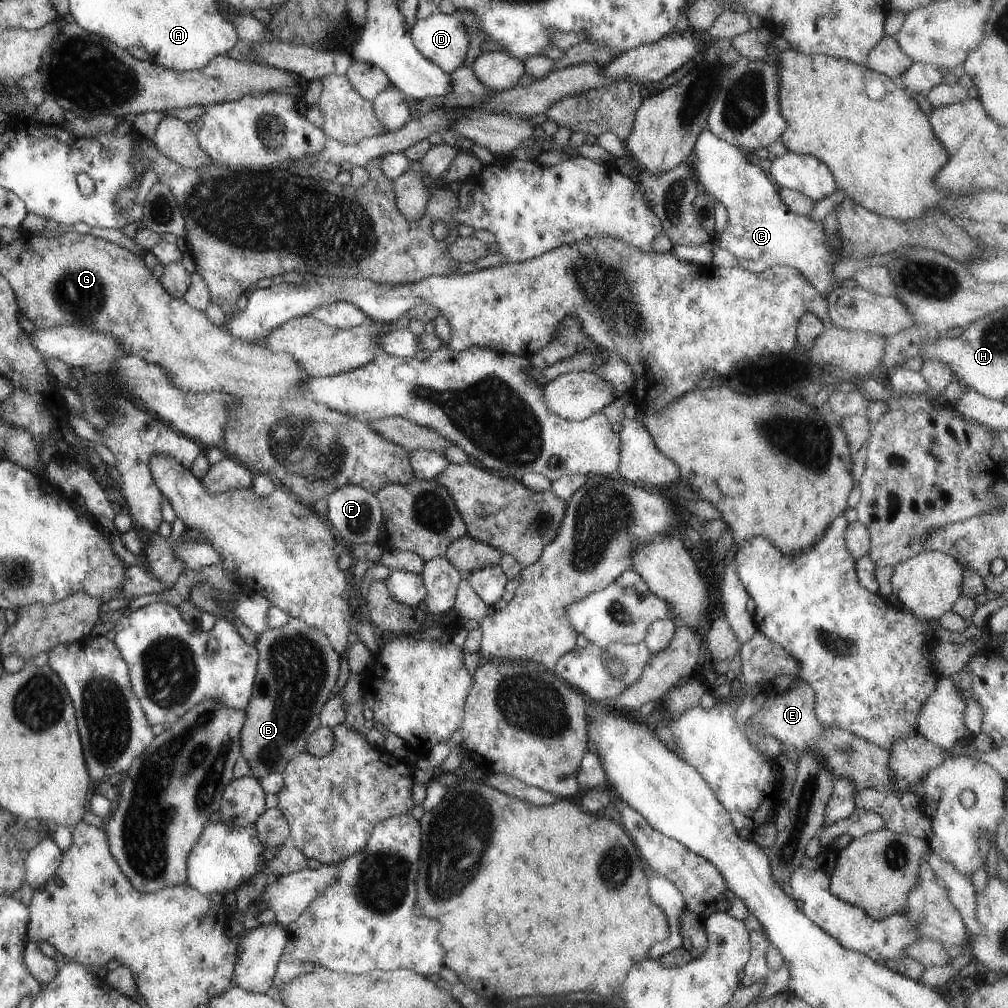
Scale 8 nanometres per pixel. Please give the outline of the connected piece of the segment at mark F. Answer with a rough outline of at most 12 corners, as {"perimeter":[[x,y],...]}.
{"perimeter":[[360,486],[334,490],[324,519],[347,547],[375,543],[382,512]]}

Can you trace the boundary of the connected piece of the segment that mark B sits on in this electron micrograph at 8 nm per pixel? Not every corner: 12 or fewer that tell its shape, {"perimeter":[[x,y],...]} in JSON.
{"perimeter":[[299,618],[265,628],[239,757],[281,774],[343,657]]}

